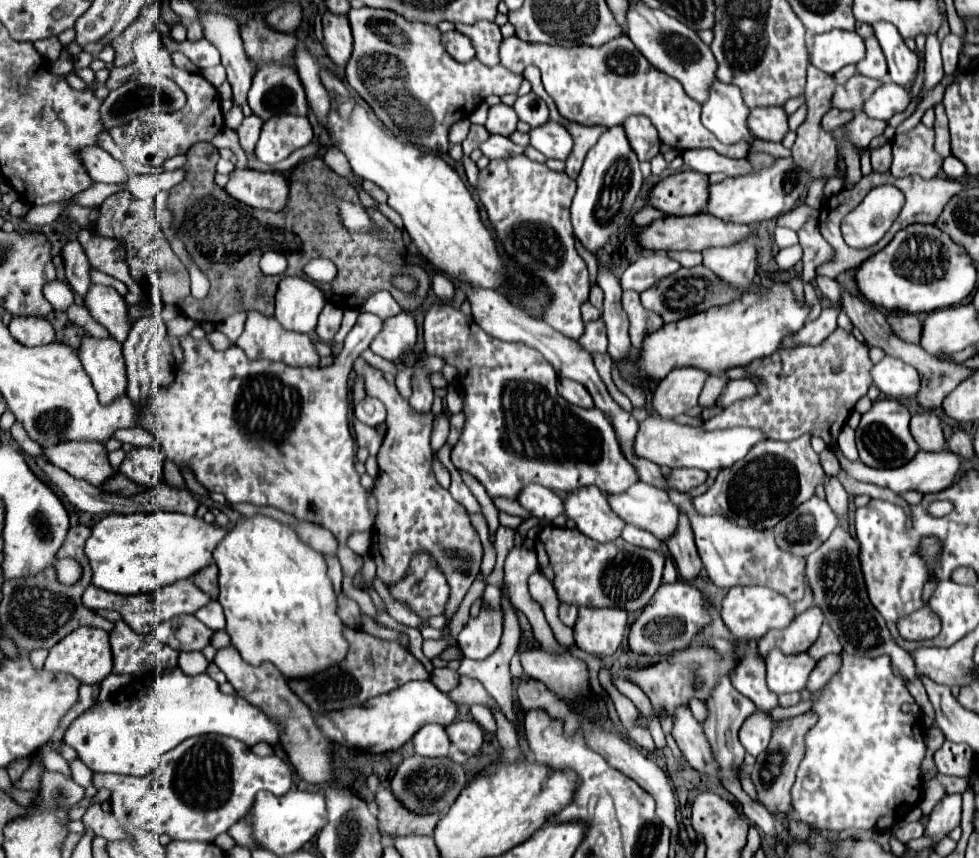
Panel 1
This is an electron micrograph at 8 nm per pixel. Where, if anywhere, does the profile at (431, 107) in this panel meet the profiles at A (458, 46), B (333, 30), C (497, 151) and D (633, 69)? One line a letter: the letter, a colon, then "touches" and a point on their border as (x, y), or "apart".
A: touches (451, 55)
B: touches (353, 40)
C: apart
D: touches (511, 69)

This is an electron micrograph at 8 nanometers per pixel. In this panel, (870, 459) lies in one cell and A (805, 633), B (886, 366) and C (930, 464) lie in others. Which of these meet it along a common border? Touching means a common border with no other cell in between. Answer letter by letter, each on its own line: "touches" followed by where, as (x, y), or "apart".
A: apart
B: touches (892, 398)
C: touches (888, 468)

